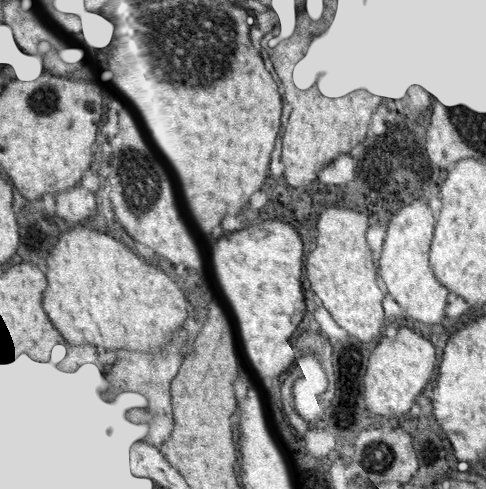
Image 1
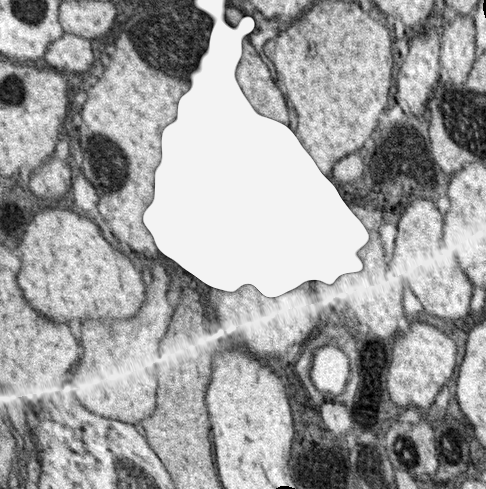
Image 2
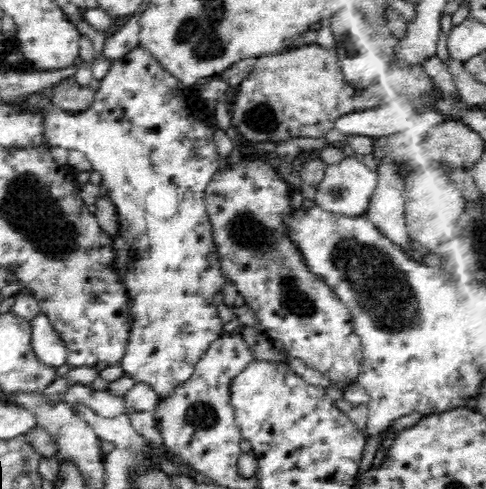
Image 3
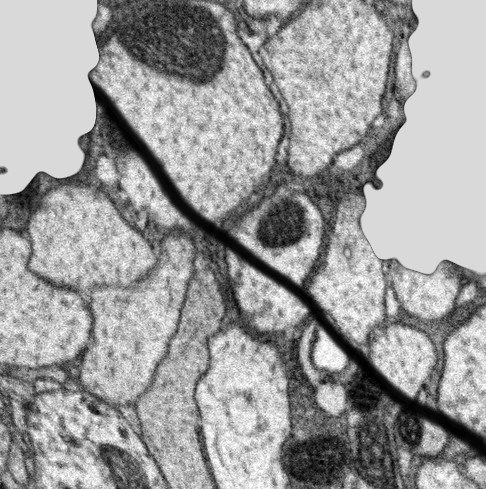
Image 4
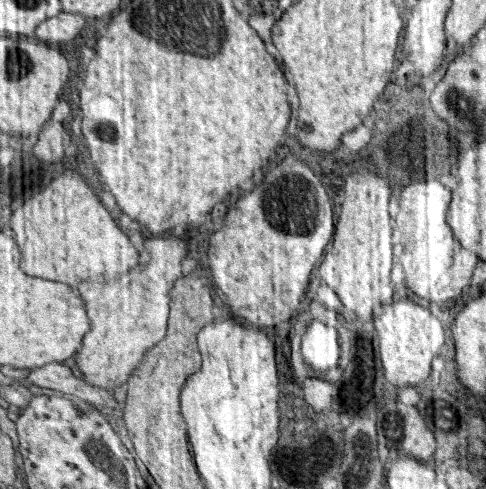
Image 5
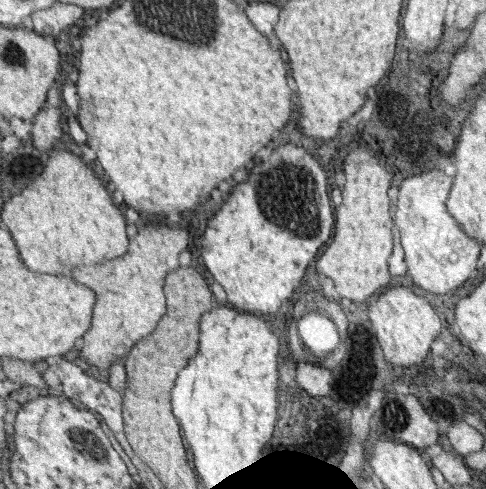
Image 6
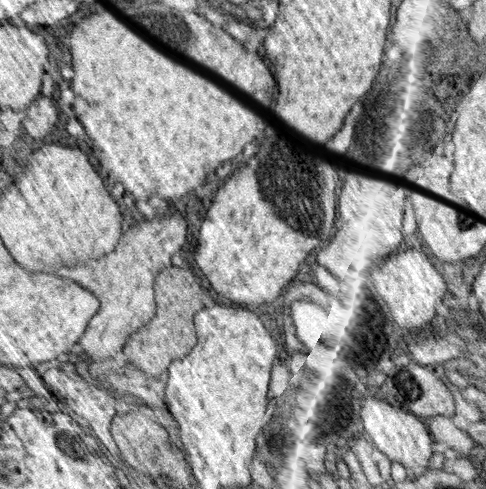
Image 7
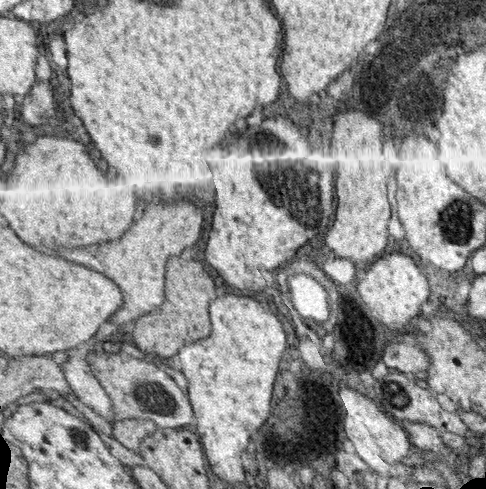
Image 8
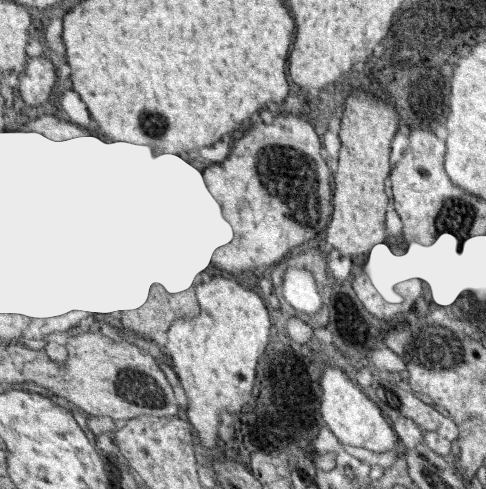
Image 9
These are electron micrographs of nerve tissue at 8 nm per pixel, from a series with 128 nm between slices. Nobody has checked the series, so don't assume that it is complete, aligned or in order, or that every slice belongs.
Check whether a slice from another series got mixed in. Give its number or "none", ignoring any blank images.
3

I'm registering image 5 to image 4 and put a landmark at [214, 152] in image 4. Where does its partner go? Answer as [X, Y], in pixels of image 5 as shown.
[226, 140]

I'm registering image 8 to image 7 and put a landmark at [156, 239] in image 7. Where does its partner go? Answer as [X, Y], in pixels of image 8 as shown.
[169, 240]

